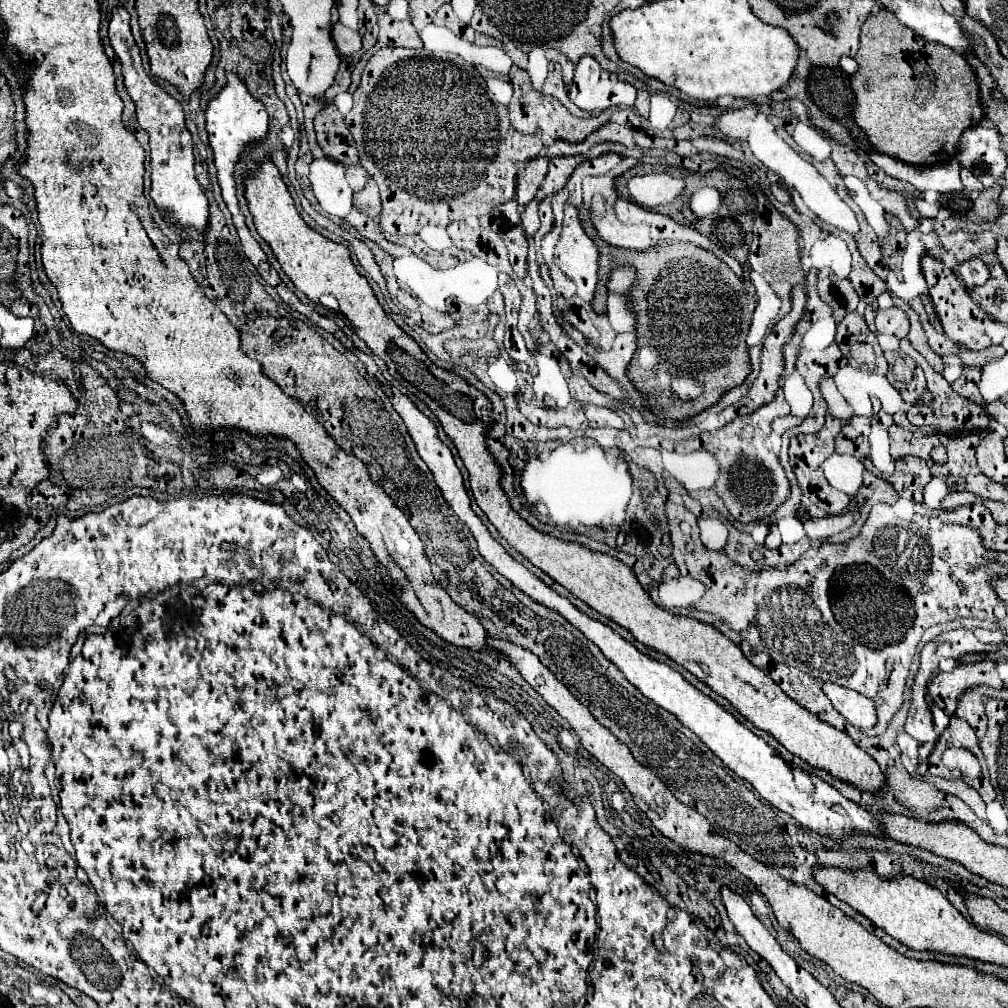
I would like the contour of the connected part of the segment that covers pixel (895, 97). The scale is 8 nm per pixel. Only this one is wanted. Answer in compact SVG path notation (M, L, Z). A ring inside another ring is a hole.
M880 9L870 13L862 25L868 33L860 35L860 49L854 55L858 71L850 75L850 87L856 95L852 115L856 125L866 133L870 145L894 159L900 159L910 165L936 165L946 159L952 159L958 151L960 135L982 121L982 105L978 81L972 67L966 59L954 49L930 41L922 41L912 29L906 29L894 13Z

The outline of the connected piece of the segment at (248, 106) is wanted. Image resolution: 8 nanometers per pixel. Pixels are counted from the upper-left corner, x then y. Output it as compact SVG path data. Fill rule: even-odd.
M226 73L226 85L210 99L210 103L208 103L208 107L206 107L206 129L208 129L208 135L210 135L210 147L212 147L212 151L214 151L214 165L216 165L216 171L218 171L218 183L220 183L220 187L222 187L222 197L224 197L226 207L228 207L230 213L232 213L232 221L234 221L234 225L236 225L236 231L238 231L238 235L240 235L244 253L246 253L246 257L250 259L250 263L258 269L258 273L262 275L262 279L278 291L278 295L282 297L284 303L288 303L292 309L300 311L300 313L302 313L304 317L308 317L314 325L318 325L318 327L322 327L324 331L332 333L346 349L350 349L350 351L366 365L368 375L370 375L372 379L376 379L378 383L382 383L384 377L382 377L378 365L374 363L374 359L372 359L370 355L358 351L358 349L354 347L354 343L340 331L340 327L338 327L332 319L322 317L322 315L318 315L312 307L304 305L304 303L280 281L276 269L268 263L266 253L260 249L258 241L250 235L250 229L248 229L246 223L244 223L244 215L242 215L242 211L240 211L240 207L238 207L238 199L236 199L236 183L234 183L232 173L234 173L234 165L236 165L236 161L238 161L238 155L244 151L244 147L246 147L252 139L258 141L258 139L266 137L266 133L268 133L268 113L266 113L264 103L258 101L258 99L248 91L246 83L244 83L236 73Z

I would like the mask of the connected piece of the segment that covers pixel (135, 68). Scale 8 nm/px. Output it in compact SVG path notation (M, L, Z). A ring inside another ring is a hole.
M118 5L112 9L108 33L110 33L110 43L122 61L124 85L136 105L136 119L140 127L144 127L150 135L150 167L152 167L150 197L162 213L166 209L172 213L172 223L180 223L182 227L188 229L188 231L178 231L184 239L192 237L204 241L204 231L208 225L208 199L194 175L194 153L192 153L194 145L192 145L192 133L188 131L184 121L184 109L144 71L140 49L136 47L130 33L130 15L124 7Z

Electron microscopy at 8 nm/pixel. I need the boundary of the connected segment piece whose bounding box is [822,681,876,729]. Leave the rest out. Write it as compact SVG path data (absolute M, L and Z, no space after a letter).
M830 681L822 683L822 691L830 699L834 709L850 725L858 729L868 729L876 723L876 707L874 707L874 701L870 701L868 697L856 691L850 691L846 687L840 687L836 683L830 683Z

